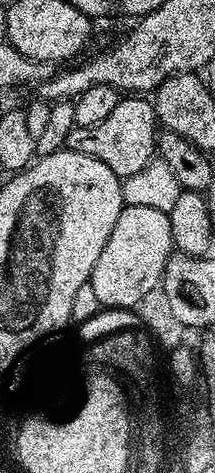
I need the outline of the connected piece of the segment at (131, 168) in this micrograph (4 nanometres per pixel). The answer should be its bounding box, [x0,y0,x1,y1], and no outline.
[64,95,159,179]

